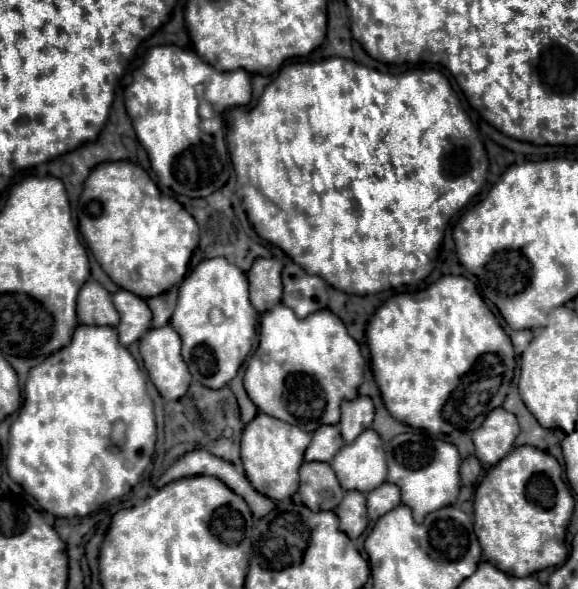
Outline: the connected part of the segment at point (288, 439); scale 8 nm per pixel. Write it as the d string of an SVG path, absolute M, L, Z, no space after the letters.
M259 412L243 430L241 436L241 460L249 482L257 492L269 496L271 500L285 500L299 488L299 468L303 464L303 454L309 446L311 434L277 420L269 414Z

